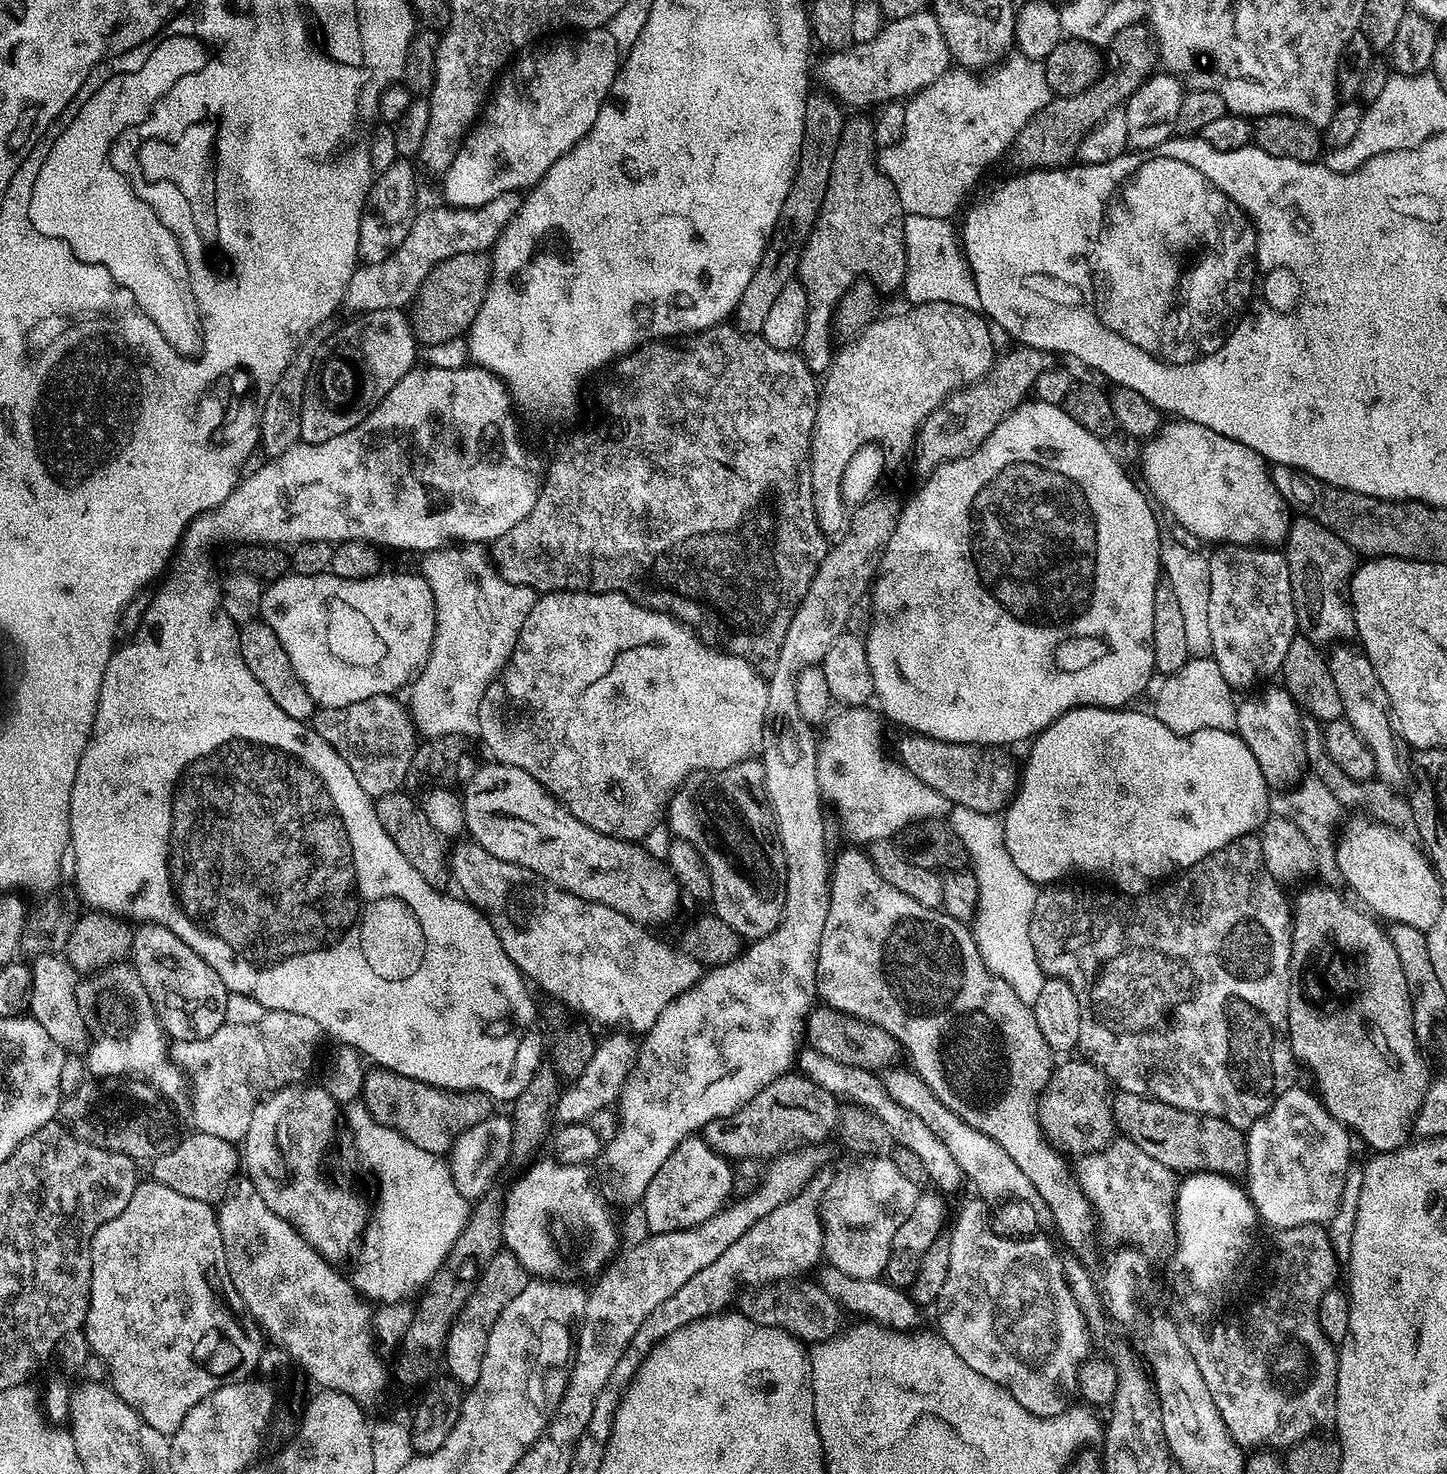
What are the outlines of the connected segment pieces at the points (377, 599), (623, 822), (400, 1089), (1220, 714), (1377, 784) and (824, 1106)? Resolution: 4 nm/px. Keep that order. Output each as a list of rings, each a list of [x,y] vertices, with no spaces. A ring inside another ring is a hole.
[[[331,571],[307,578],[285,574],[264,588],[260,616],[264,623],[272,620],[270,630],[278,634],[294,674],[298,674],[313,702],[338,708],[366,698],[391,696],[399,693],[404,683],[415,681],[427,664],[436,630],[434,594],[422,575],[411,576],[408,572],[365,580],[338,578]],[[368,624],[376,628],[376,636],[372,636]],[[352,632],[360,632],[360,644],[356,644],[360,652],[356,656],[364,656],[364,660],[344,664],[336,656],[336,664],[332,664],[332,652],[324,656],[324,644],[332,648],[332,636],[356,640]],[[296,652],[304,652],[304,656],[296,656]]]
[[[550,592],[541,595],[539,599],[537,599],[535,606],[530,610],[530,614],[522,626],[522,630],[518,634],[516,645],[512,647],[512,653],[508,655],[508,663],[504,665],[498,678],[494,679],[488,689],[484,691],[484,697],[480,699],[480,705],[478,706],[478,722],[480,723],[478,736],[479,739],[484,739],[485,746],[492,751],[491,759],[493,761],[509,764],[510,766],[518,766],[518,770],[526,770],[526,774],[530,774],[530,778],[534,778],[538,781],[553,800],[567,808],[571,816],[578,818],[578,822],[582,822],[602,834],[612,836],[615,840],[640,842],[640,839],[655,826],[656,818],[660,814],[660,807],[667,802],[668,798],[670,800],[670,797],[675,793],[676,789],[688,780],[686,778],[691,772],[693,772],[693,774],[699,774],[702,771],[720,771],[723,768],[733,768],[736,764],[745,763],[749,758],[755,757],[752,755],[757,755],[758,749],[761,747],[763,734],[763,712],[768,705],[768,685],[765,677],[760,677],[751,667],[755,668],[745,657],[732,656],[719,647],[705,642],[701,637],[697,636],[695,631],[689,628],[687,624],[681,624],[675,616],[667,612],[652,612],[649,608],[644,608],[641,604],[636,604],[630,598],[626,598],[621,592]]]
[[[376,1068],[372,1071],[364,1078],[363,1105],[376,1121],[403,1134],[408,1141],[427,1153],[439,1156],[449,1153],[460,1133],[494,1114],[492,1098],[481,1092],[452,1092],[430,1087],[417,1080],[408,1080],[388,1069]]]
[[[1211,657],[1190,658],[1183,668],[1162,681],[1152,714],[1172,733],[1188,736],[1199,729],[1231,729],[1235,725],[1237,703],[1233,689],[1222,678],[1221,670]]]
[[[1311,718],[1301,719],[1300,732],[1305,744],[1305,758],[1307,760],[1307,771],[1311,773],[1315,780],[1322,782],[1322,786],[1326,786],[1326,790],[1330,790],[1330,794],[1334,794],[1334,798],[1341,806],[1352,807],[1352,810],[1367,810],[1375,816],[1375,819],[1388,824],[1391,828],[1399,828],[1408,830],[1413,827],[1412,823],[1412,806],[1407,795],[1404,796],[1393,785],[1387,784],[1384,780],[1373,778],[1371,780],[1359,780],[1358,778],[1350,778],[1350,774],[1345,774],[1338,767],[1338,762],[1334,762],[1334,758],[1330,758],[1330,754],[1324,745],[1324,730],[1321,721]]]
[[[785,1074],[783,1076],[779,1076],[774,1082],[770,1082],[770,1086],[766,1086],[760,1091],[758,1094],[754,1094],[754,1098],[750,1098],[750,1102],[746,1102],[746,1106],[742,1106],[736,1111],[734,1114],[730,1114],[726,1118],[718,1118],[716,1121],[719,1124],[724,1124],[724,1126],[728,1126],[728,1128],[722,1128],[722,1130],[728,1130],[728,1132],[722,1132],[722,1136],[724,1134],[728,1134],[730,1136],[730,1148],[720,1148],[717,1150],[717,1154],[719,1156],[723,1156],[727,1158],[729,1161],[737,1162],[736,1160],[764,1160],[767,1161],[769,1158],[775,1158],[780,1155],[782,1152],[787,1152],[789,1150],[799,1149],[801,1146],[820,1146],[825,1143],[824,1139],[827,1138],[828,1135],[835,1133],[837,1131],[837,1119],[838,1119],[838,1101],[836,1097],[830,1095],[826,1090],[822,1090],[816,1085],[814,1082],[810,1082],[804,1077],[802,1074],[795,1074],[796,1076],[792,1076],[793,1074]]]

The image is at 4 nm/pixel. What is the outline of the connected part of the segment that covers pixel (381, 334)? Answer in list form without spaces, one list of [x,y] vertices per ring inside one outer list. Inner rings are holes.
[[[399,308],[365,312],[342,325],[311,357],[312,368],[302,398],[301,441],[321,444],[354,430],[400,379],[417,367],[416,348],[412,321]]]

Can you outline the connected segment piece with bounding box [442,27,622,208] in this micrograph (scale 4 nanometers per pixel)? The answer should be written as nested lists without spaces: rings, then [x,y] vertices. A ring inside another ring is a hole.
[[[607,27],[589,28],[581,31],[579,35],[564,34],[561,40],[552,40],[549,44],[545,42],[536,42],[527,50],[521,51],[507,65],[506,71],[499,77],[498,83],[495,85],[494,91],[491,93],[490,99],[485,103],[482,109],[482,115],[477,119],[474,127],[465,136],[463,144],[461,144],[458,154],[454,158],[454,162],[450,162],[450,166],[442,173],[444,180],[444,196],[449,205],[453,208],[477,208],[483,204],[488,204],[494,198],[499,196],[507,196],[509,194],[520,194],[525,190],[531,190],[536,187],[541,179],[548,173],[550,168],[554,166],[554,162],[558,162],[558,158],[562,158],[562,154],[566,154],[578,143],[581,138],[588,133],[590,126],[594,126],[594,118],[598,118],[598,110],[604,104],[604,100],[608,93],[612,90],[612,83],[616,81],[617,71],[622,63],[622,53],[617,44],[617,37],[611,32],[608,33]]]

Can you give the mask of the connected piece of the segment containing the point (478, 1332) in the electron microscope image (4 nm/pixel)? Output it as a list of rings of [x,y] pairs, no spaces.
[[[507,1250],[497,1252],[496,1257],[486,1266],[476,1283],[474,1294],[470,1294],[466,1306],[458,1314],[448,1335],[448,1344],[444,1347],[442,1360],[445,1365],[448,1363],[447,1375],[453,1376],[461,1388],[467,1390],[474,1386],[474,1382],[478,1382],[482,1358],[486,1354],[486,1342],[490,1342],[490,1330],[494,1330],[494,1322],[498,1322],[502,1310],[506,1310],[506,1306],[510,1306],[510,1302],[514,1302],[514,1298],[522,1294],[529,1282],[529,1274]]]

